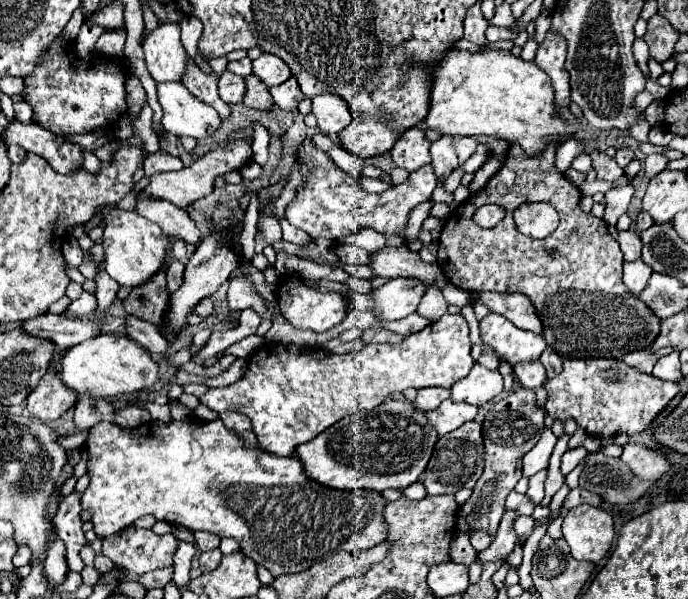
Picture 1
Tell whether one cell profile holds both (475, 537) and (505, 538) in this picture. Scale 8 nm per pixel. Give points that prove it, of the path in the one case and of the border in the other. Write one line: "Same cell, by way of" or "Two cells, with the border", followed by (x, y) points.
Two cells, with the border (477, 553), (480, 553), (480, 551), (484, 551), (484, 549), (490, 547), (492, 541), (496, 539), (496, 535)

